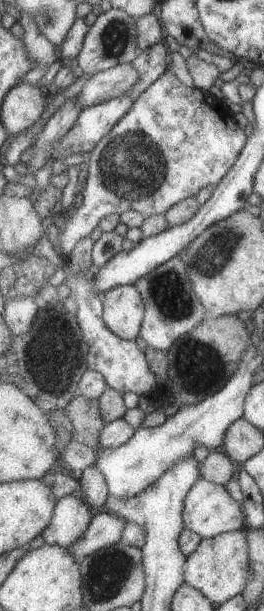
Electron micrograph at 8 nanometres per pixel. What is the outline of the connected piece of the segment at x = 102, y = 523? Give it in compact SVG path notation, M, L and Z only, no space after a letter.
M104 509L93 512L89 527L68 550L77 562L80 562L84 556L96 549L120 541L125 521L121 516Z

